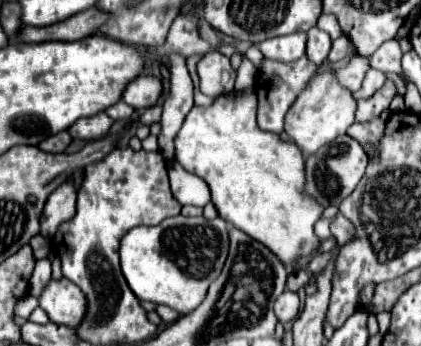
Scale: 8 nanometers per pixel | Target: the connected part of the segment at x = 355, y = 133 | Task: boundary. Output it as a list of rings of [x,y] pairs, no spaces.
[[[380,117],[368,123],[354,123],[348,131],[348,135],[354,137],[364,147],[370,159],[374,159],[374,153],[378,151],[378,141],[382,139],[382,133],[384,133],[384,123]]]

